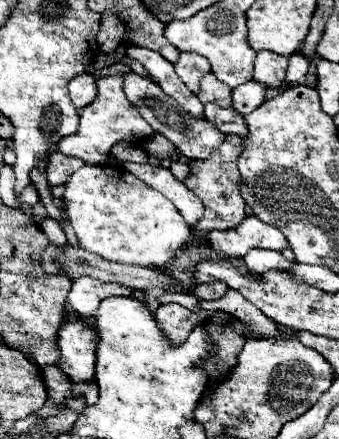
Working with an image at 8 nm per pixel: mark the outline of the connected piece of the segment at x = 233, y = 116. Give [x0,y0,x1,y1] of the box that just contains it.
[204,105,248,137]

